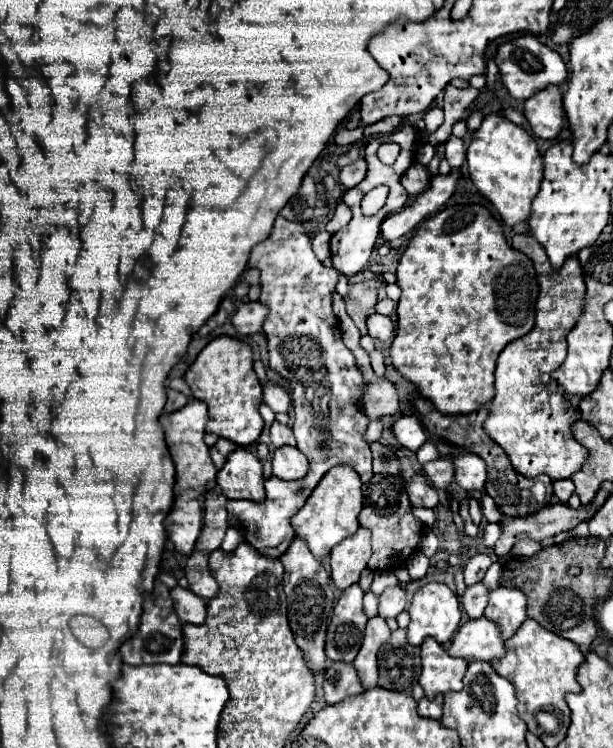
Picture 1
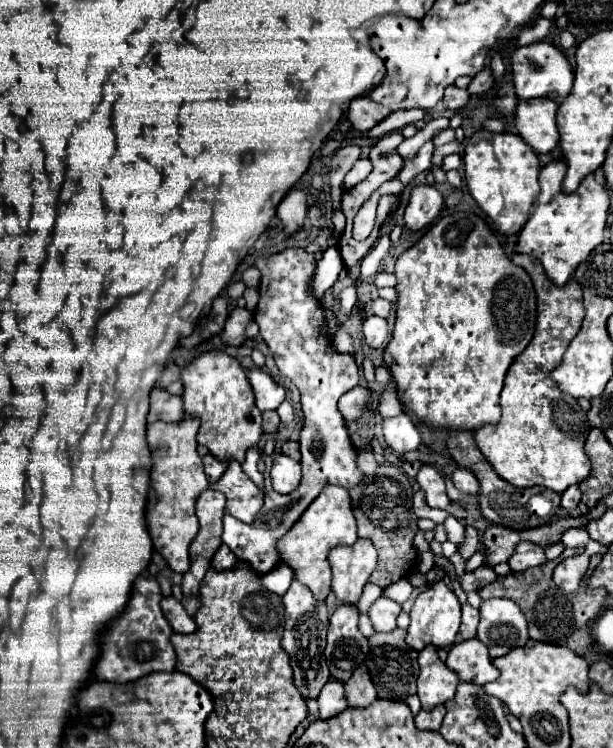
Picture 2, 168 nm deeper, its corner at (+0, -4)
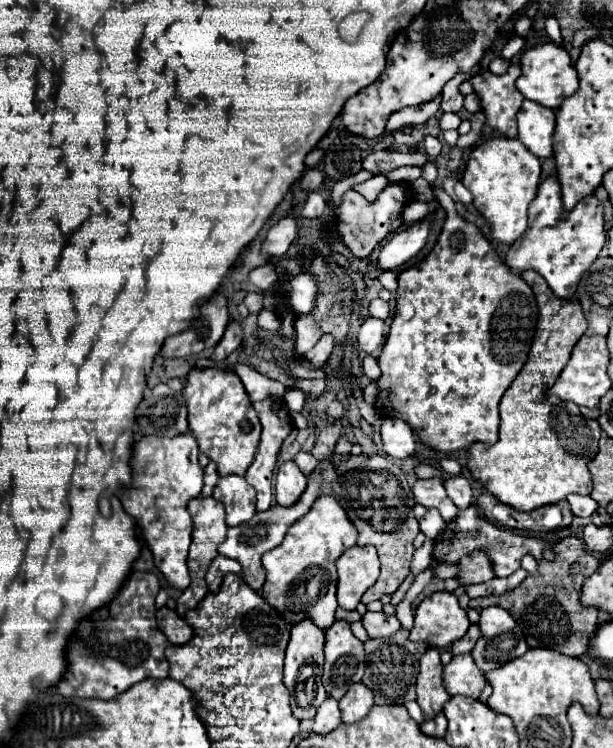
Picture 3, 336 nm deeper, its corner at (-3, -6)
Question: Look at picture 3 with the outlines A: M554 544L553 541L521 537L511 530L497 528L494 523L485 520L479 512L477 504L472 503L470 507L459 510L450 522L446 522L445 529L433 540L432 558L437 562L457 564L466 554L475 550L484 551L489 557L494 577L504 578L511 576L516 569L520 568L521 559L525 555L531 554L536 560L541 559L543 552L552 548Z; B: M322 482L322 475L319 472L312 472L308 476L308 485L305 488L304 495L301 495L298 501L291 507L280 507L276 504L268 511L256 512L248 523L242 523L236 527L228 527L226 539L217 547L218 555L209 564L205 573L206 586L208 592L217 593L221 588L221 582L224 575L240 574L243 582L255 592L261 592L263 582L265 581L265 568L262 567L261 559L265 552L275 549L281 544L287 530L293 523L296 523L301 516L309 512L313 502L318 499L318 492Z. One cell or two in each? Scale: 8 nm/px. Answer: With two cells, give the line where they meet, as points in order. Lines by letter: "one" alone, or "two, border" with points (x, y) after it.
A: one
B: two, border (218, 555), (221, 554), (226, 558), (236, 560), (241, 567), (240, 574)

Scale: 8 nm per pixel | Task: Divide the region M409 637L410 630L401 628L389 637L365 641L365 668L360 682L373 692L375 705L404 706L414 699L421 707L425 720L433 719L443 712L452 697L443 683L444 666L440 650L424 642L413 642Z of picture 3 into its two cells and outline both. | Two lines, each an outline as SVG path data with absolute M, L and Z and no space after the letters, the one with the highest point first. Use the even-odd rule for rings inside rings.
M401 628L389 637L365 641L365 668L360 682L373 692L375 705L404 706L408 701L416 699L415 683L420 659L428 646L424 642L413 642L409 637L410 630Z
M428 646L420 659L420 669L415 683L416 699L414 699L425 720L436 718L443 712L445 704L451 700L443 683L444 666L440 659L440 650Z

